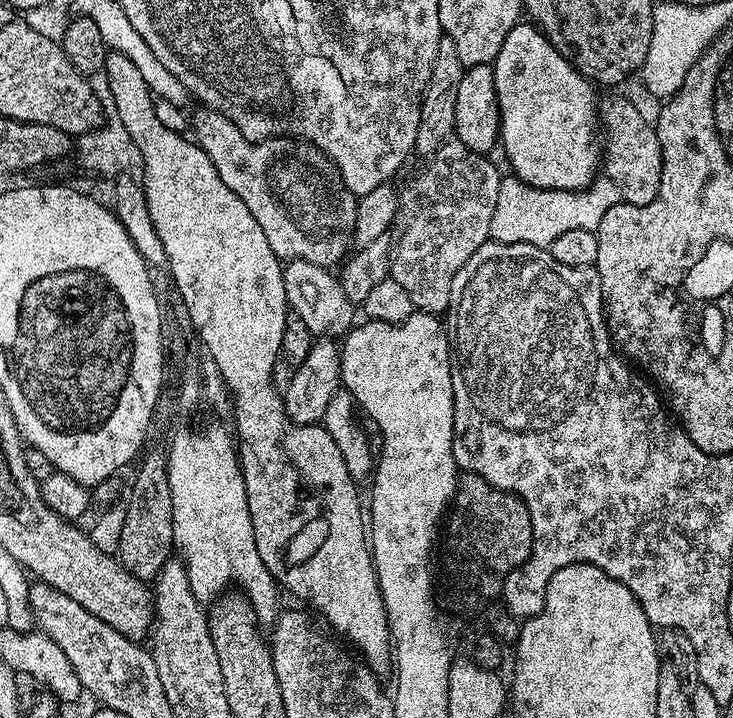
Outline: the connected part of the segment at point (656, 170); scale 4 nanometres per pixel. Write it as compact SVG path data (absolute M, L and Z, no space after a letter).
M624 96L603 97L599 101L598 124L602 129L602 172L620 191L619 199L625 204L649 204L660 184L661 150L655 127Z

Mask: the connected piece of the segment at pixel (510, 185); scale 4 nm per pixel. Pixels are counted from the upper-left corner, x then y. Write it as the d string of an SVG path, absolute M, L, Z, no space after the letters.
M508 174L501 179L492 202L492 217L488 227L489 237L502 244L538 244L546 246L565 230L579 228L595 229L600 219L601 209L596 208L596 200L591 191L567 192L553 188L535 188Z

